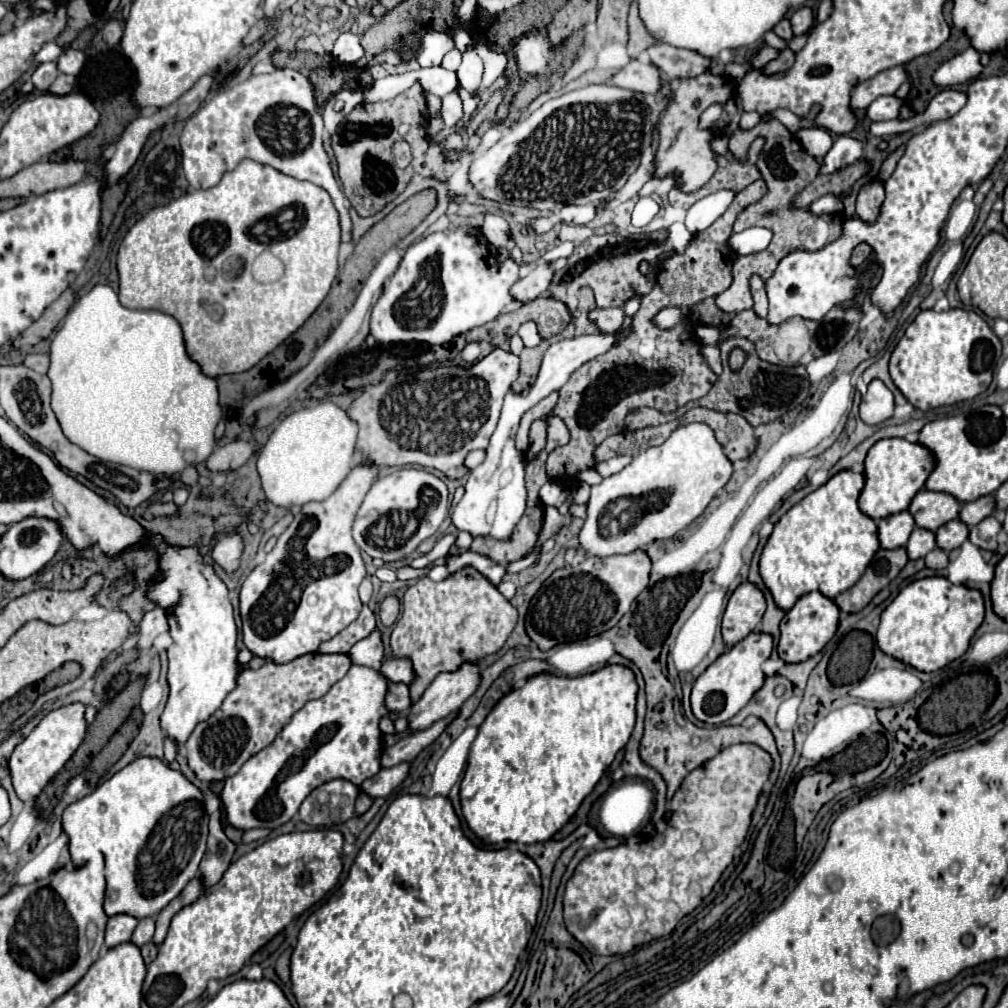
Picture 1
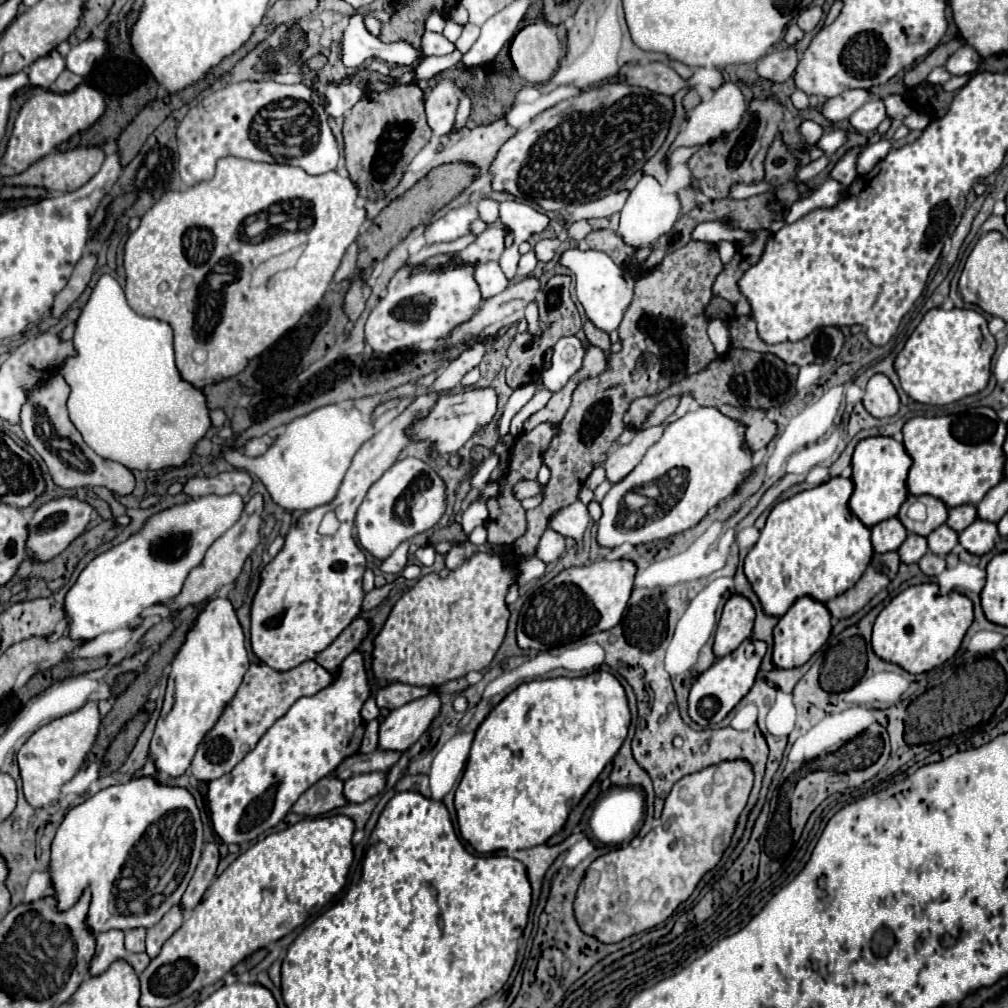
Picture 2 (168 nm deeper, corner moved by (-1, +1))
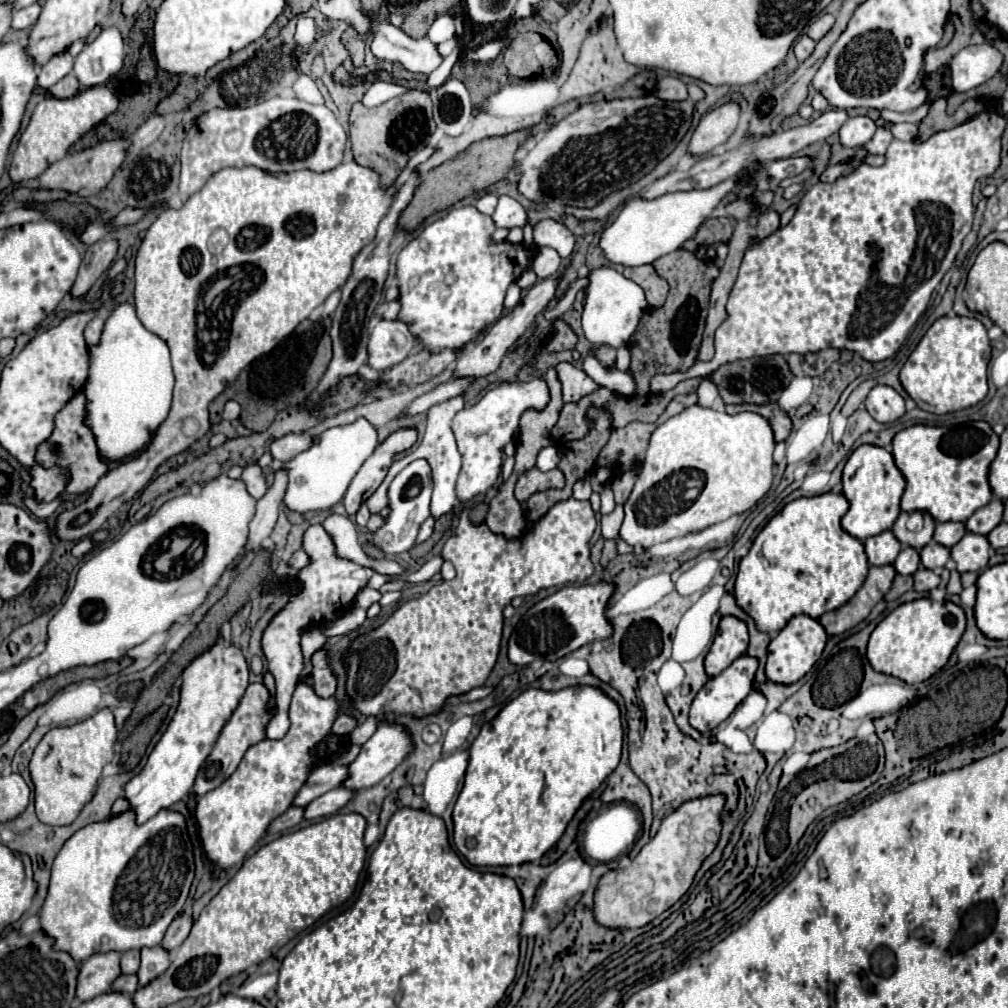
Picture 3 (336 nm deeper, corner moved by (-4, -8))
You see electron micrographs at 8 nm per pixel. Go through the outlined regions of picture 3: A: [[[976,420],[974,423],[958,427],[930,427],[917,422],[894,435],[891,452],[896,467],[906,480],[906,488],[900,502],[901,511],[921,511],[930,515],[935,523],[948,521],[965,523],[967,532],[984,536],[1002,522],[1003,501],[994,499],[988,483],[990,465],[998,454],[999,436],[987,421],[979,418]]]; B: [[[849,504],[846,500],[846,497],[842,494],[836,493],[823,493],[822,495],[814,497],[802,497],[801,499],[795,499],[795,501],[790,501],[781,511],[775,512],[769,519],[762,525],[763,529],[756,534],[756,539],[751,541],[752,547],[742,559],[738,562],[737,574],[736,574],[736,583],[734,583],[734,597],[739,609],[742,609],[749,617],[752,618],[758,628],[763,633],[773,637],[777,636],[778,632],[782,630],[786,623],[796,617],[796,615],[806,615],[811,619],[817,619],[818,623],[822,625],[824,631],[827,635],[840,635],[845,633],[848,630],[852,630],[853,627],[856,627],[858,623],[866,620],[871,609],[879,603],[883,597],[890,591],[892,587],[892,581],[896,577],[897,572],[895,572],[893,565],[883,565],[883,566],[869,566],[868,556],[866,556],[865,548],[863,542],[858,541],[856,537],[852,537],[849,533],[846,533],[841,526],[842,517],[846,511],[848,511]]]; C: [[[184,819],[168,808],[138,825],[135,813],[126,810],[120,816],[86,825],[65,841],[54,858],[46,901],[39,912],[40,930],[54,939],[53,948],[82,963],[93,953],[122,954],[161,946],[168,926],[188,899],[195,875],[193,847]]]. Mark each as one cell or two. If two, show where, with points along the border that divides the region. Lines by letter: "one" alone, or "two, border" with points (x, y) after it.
A: two, border (993, 499), (980, 506), (965, 522)
B: two, border (869, 566), (865, 578), (857, 590), (843, 604), (824, 612), (817, 619)
C: one

